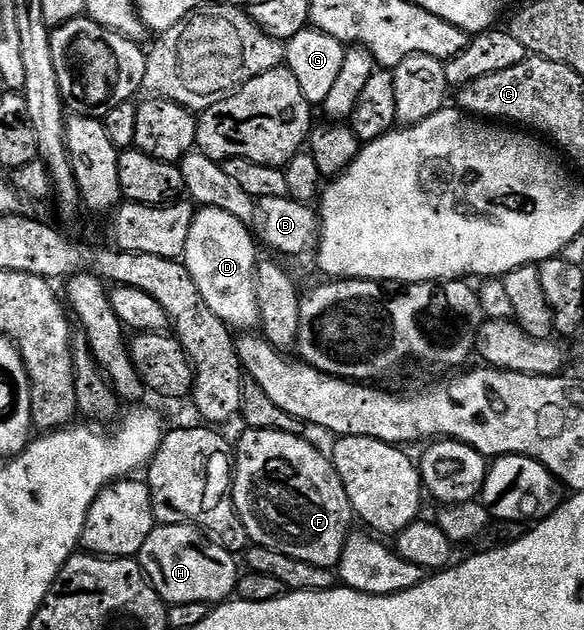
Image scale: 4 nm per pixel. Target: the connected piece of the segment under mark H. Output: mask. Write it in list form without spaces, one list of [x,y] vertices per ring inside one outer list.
[[[156,524],[155,530],[145,539],[137,558],[143,573],[147,576],[164,602],[177,603],[223,603],[236,592],[241,576],[241,565],[237,562],[236,554],[225,551],[216,541],[211,540],[201,529],[193,525],[161,525]]]

